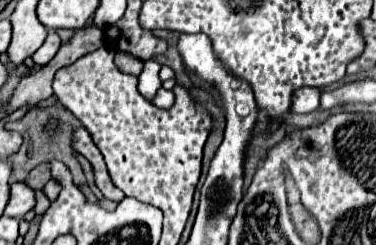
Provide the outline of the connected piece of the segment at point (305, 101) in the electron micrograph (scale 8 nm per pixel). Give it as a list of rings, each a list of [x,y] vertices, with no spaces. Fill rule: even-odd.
[[[304,86],[300,90],[296,90],[294,98],[292,98],[292,112],[304,114],[304,112],[312,112],[320,106],[320,90],[312,88],[312,86]]]

